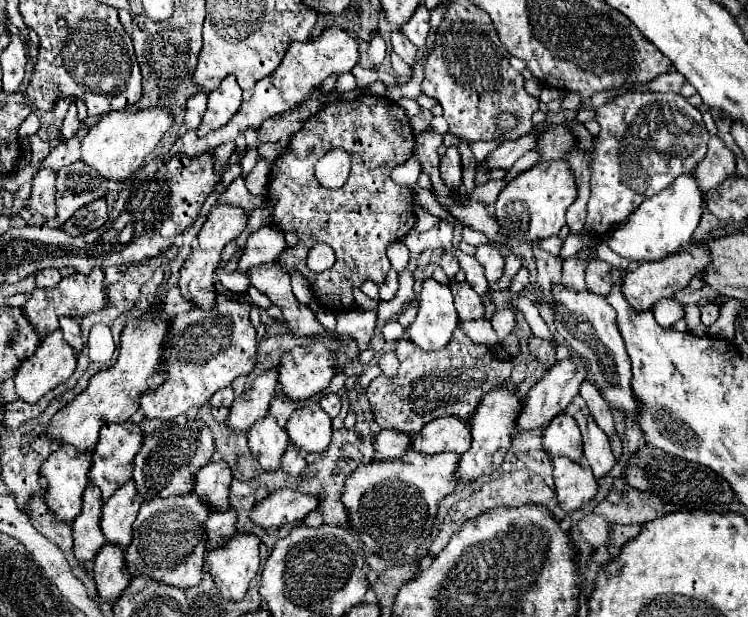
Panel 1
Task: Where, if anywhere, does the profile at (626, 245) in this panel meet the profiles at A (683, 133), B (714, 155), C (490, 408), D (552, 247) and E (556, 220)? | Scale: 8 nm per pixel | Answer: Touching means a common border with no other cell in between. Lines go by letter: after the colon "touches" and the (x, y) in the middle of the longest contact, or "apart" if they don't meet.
A: touches (645, 199)
B: touches (699, 185)
C: apart
D: apart
E: apart

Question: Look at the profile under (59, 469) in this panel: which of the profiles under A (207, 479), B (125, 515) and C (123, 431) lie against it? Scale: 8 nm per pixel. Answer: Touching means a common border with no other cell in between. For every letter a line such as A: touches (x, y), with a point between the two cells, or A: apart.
A: apart
B: apart
C: touches (90, 468)

